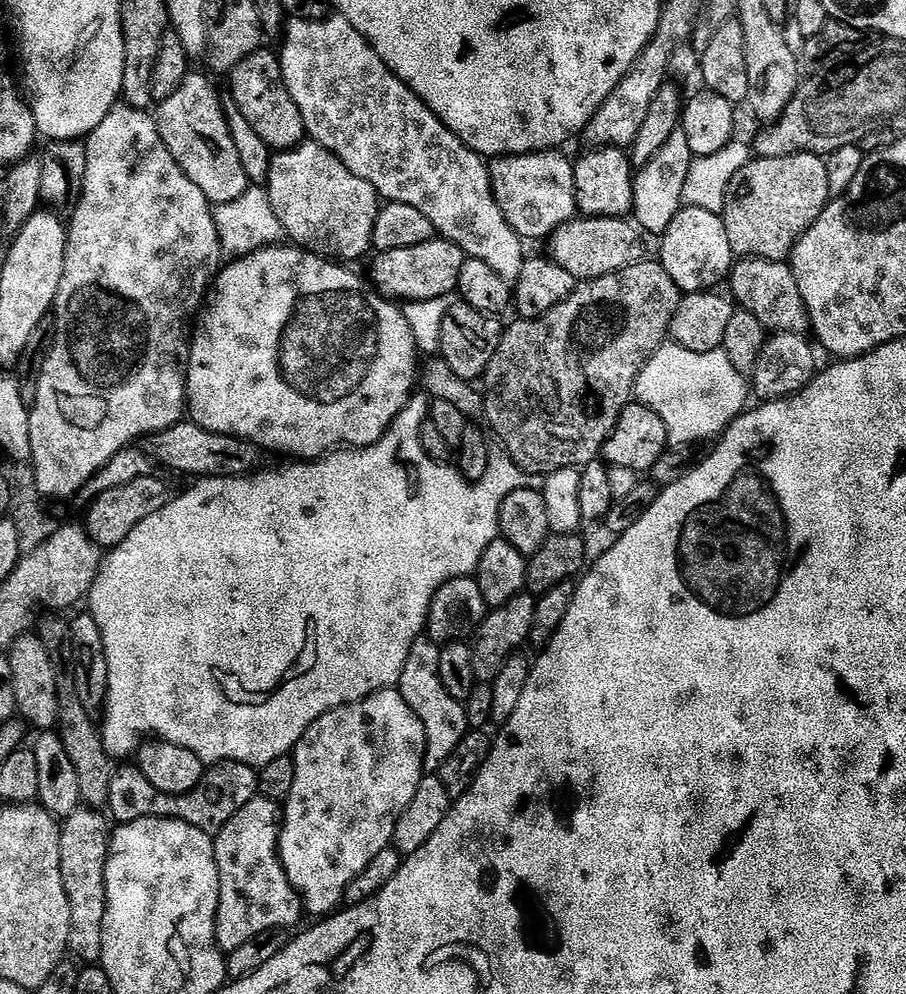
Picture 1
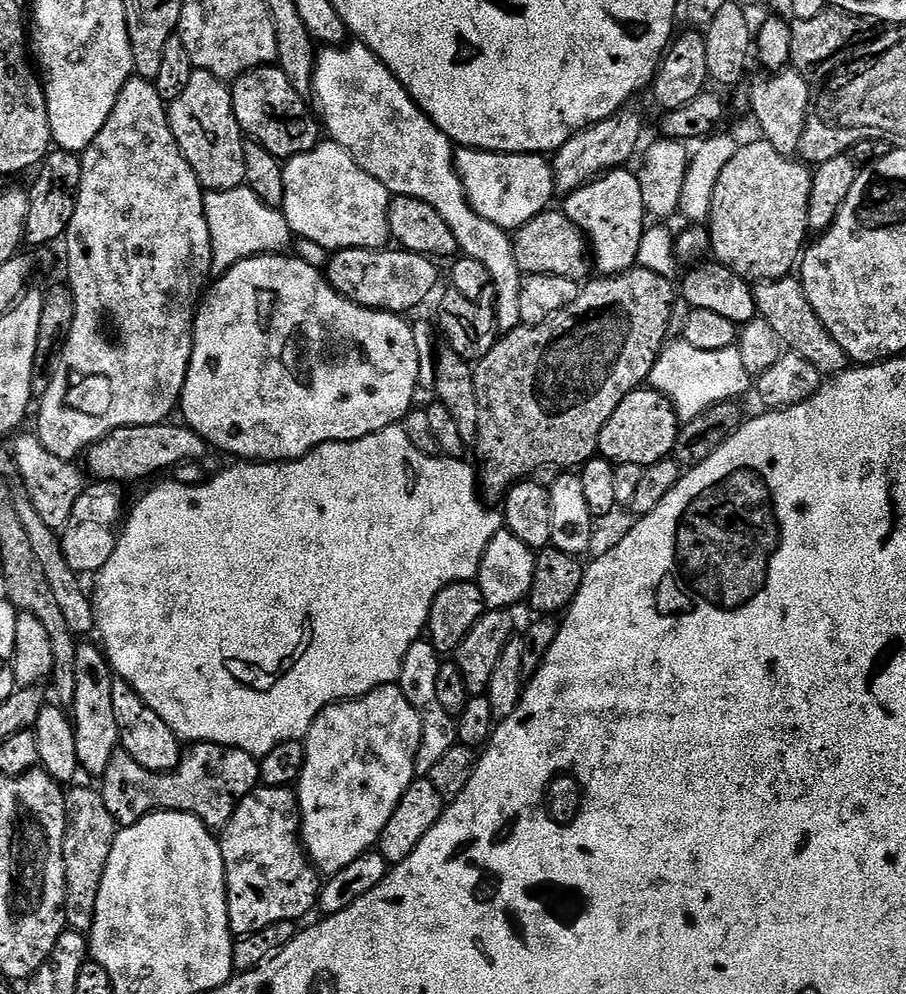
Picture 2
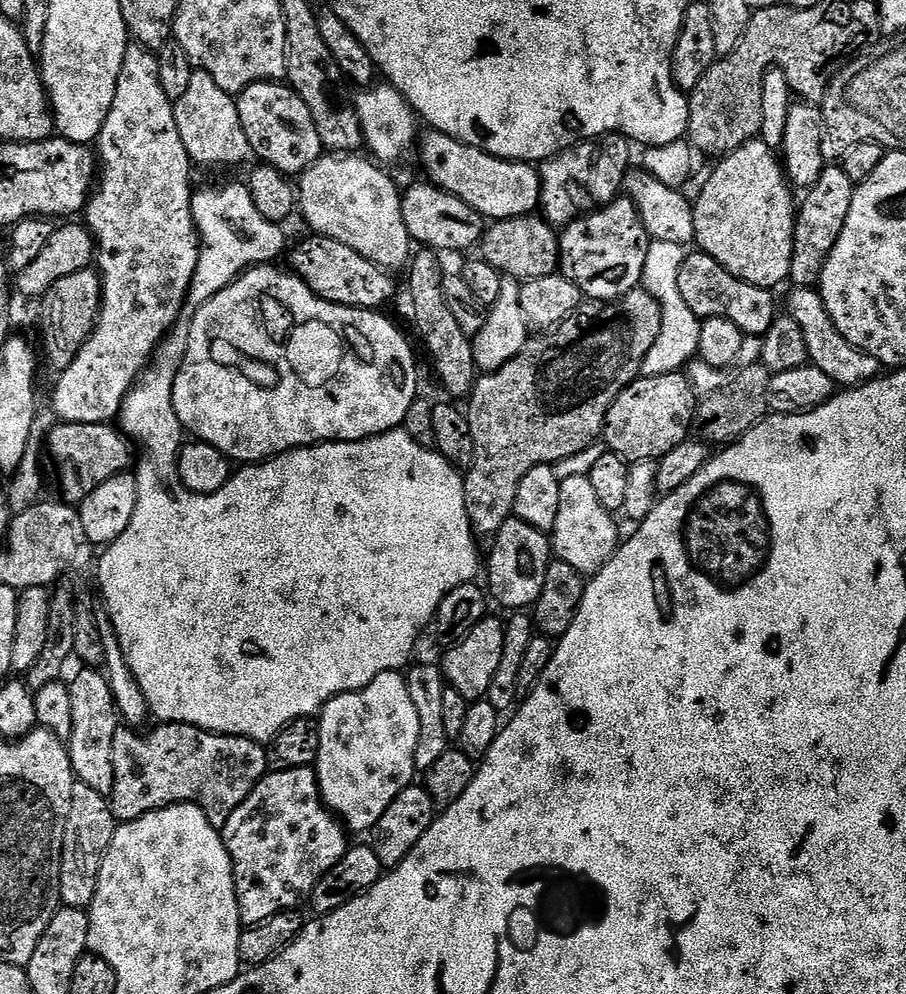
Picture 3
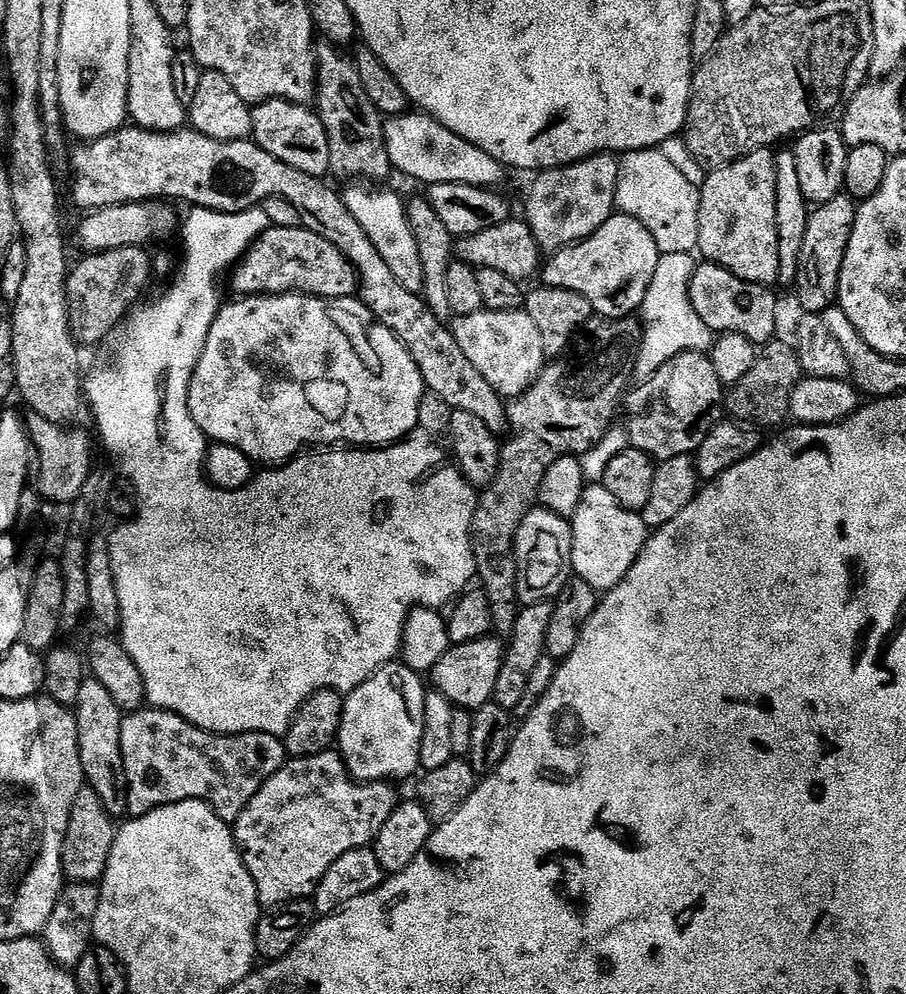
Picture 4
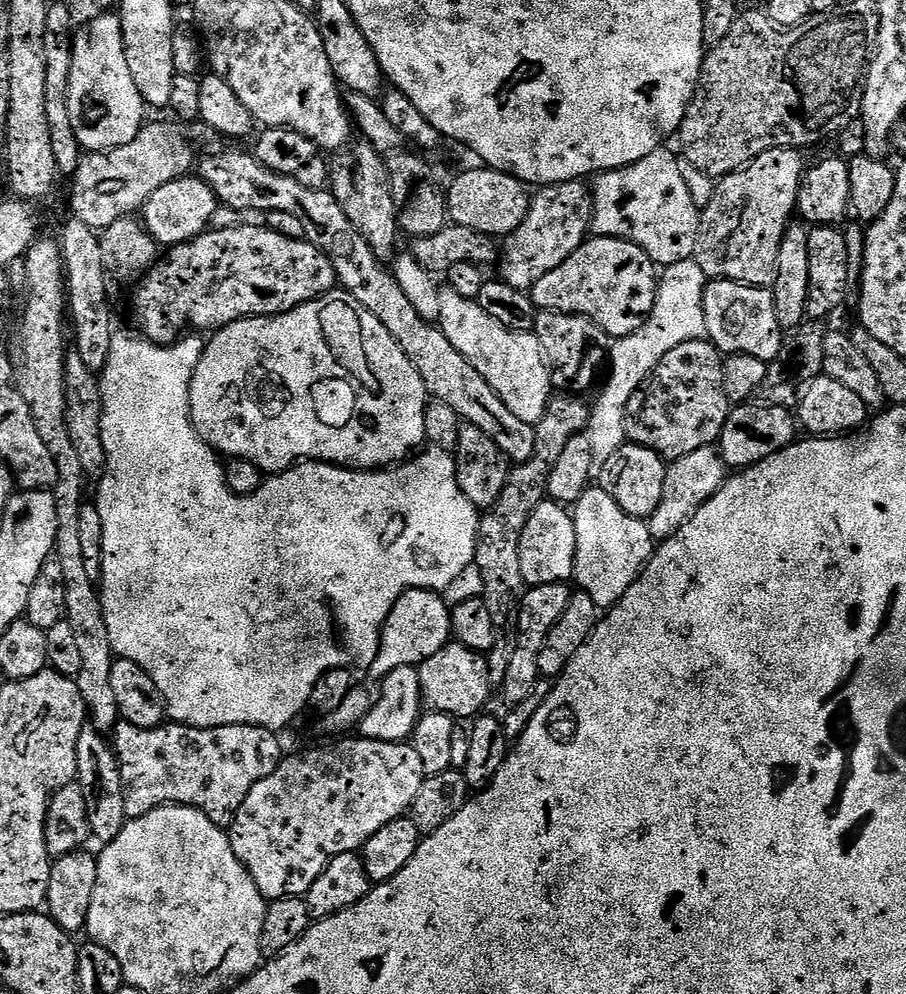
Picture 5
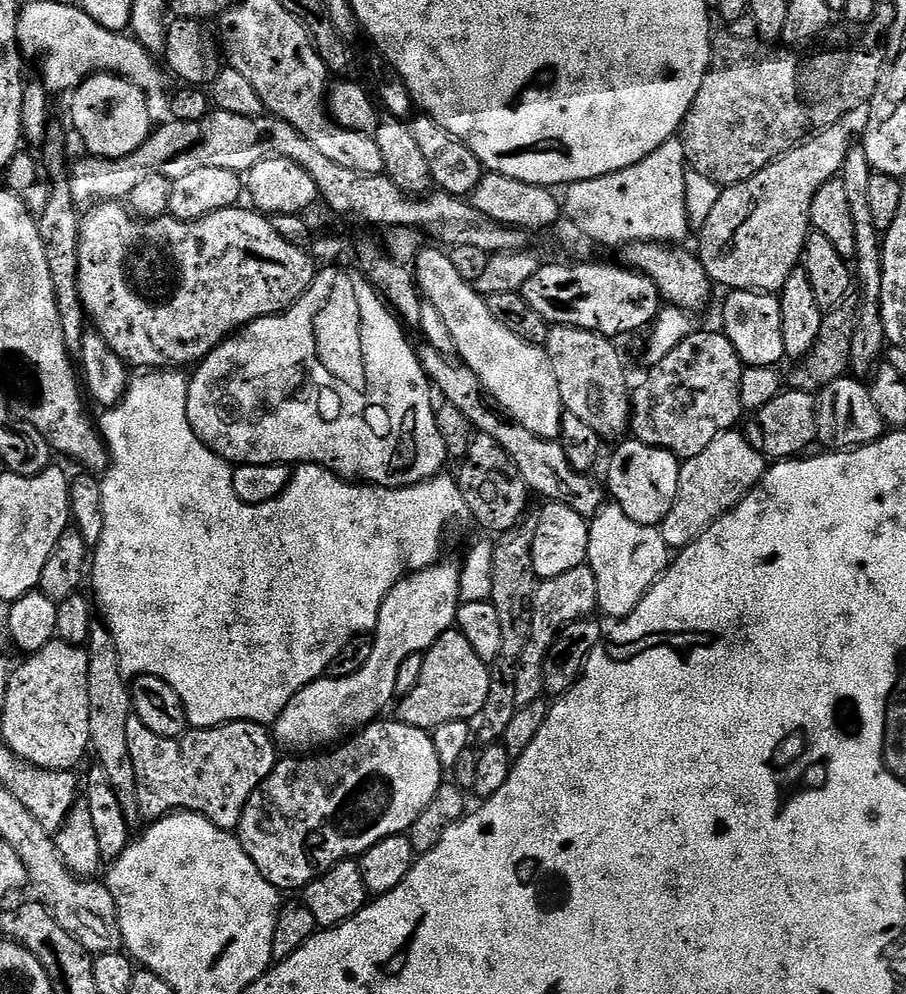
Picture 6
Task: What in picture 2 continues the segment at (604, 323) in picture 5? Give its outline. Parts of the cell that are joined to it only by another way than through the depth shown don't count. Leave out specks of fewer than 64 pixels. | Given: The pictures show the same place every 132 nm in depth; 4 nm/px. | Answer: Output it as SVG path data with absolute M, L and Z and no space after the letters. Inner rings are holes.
M627 167L605 171L599 178L563 197L562 211L584 235L590 249L590 264L601 277L619 276L637 267L636 259L646 229L640 177Z

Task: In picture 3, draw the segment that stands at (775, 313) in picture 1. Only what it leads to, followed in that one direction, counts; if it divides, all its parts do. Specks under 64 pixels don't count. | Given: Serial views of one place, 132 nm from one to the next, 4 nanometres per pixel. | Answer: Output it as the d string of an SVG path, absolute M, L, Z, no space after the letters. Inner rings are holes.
M796 288L793 293L788 300L786 312L801 327L811 367L822 370L822 374L827 374L837 386L844 390L869 384L881 375L882 365L878 362L878 358L858 350L850 342L846 342L842 334L838 334L838 326L834 326L816 288Z

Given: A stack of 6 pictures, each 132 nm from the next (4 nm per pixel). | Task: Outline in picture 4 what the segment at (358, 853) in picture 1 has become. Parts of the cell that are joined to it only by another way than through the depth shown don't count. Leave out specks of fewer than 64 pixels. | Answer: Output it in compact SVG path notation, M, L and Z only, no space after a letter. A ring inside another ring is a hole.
M393 662L379 668L375 674L362 686L358 686L352 692L347 693L344 701L344 712L341 714L340 730L338 735L338 751L344 758L344 765L347 766L348 772L354 780L361 782L397 782L404 780L407 776L415 777L420 768L420 746L422 744L422 730L424 729L424 697L426 695L426 684L422 681L421 673L410 670L407 664L403 662Z

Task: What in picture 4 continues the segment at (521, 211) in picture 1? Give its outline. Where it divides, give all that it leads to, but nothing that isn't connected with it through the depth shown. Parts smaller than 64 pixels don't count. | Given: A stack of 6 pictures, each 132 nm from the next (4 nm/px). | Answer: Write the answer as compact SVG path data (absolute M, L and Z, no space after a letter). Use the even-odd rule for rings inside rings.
M412 110L403 116L393 116L385 119L384 141L386 142L386 154L390 154L390 162L397 173L409 176L412 180L417 180L421 186L430 184L465 184L474 188L485 188L487 190L499 189L499 184L503 182L506 169L504 165L490 158L486 150L466 142L458 134L443 128L433 116L421 114Z

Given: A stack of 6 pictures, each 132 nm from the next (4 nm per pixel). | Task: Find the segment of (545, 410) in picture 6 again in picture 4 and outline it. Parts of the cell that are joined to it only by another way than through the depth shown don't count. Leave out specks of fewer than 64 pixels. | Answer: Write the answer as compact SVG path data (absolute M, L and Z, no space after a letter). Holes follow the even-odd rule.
M481 310L453 319L450 324L452 337L458 342L462 354L470 358L470 366L490 382L502 398L515 398L526 391L544 369L546 357L538 329L530 314L518 312L490 312Z

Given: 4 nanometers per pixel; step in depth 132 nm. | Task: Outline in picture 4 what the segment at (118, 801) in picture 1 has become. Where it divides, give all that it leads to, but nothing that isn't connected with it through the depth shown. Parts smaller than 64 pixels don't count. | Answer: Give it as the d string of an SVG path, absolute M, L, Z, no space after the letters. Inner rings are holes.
M145 706L139 712L130 712L121 722L120 754L122 780L126 785L126 812L129 817L145 816L156 808L167 804L177 804L187 800L202 800L211 806L219 817L228 812L227 819L236 821L246 810L250 798L264 781L283 768L286 763L284 741L279 736L262 734L261 732L243 732L237 736L217 736L207 732L190 722L186 722L178 714L166 712L162 708Z

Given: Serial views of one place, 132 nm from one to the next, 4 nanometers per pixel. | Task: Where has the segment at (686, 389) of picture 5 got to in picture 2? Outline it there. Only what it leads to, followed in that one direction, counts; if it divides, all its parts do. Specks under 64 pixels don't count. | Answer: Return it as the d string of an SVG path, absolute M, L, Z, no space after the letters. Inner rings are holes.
M641 386L626 394L622 402L618 402L618 410L614 410L606 426L602 426L598 452L603 459L609 460L614 466L633 464L645 469L654 462L672 456L681 427L682 422L676 417L671 402L651 386Z

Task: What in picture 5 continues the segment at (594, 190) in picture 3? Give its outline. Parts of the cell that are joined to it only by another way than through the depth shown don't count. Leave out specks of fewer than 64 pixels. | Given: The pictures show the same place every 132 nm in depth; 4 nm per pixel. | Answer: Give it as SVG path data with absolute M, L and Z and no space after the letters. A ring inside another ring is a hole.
M571 180L561 184L549 184L539 189L540 193L532 196L532 207L522 226L514 230L508 236L503 237L502 251L498 256L499 279L505 284L514 286L518 290L528 292L538 283L547 281L578 250L584 245L584 241L589 239L592 230L592 190L584 180Z

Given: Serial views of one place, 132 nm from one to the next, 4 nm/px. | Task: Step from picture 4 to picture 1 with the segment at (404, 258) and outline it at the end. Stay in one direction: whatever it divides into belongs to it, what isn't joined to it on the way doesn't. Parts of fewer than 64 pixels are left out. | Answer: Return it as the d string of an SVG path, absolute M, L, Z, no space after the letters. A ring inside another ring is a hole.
M305 142L297 148L277 151L272 158L266 191L270 206L274 206L274 214L278 214L278 222L284 227L284 236L292 239L289 241L293 245L336 262L356 260L370 252L374 222L380 213L382 201L370 182L358 178L358 174L351 172L333 152L322 145Z

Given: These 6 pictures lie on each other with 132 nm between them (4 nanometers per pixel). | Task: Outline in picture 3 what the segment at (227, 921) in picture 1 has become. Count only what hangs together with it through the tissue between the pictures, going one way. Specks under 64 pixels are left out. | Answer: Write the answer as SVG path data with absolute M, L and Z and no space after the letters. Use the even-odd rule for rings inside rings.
M315 767L269 771L254 786L254 790L230 814L222 830L224 845L232 859L236 876L236 893L240 903L241 925L260 924L280 912L299 909L316 883L348 852L350 841L345 825L324 805Z

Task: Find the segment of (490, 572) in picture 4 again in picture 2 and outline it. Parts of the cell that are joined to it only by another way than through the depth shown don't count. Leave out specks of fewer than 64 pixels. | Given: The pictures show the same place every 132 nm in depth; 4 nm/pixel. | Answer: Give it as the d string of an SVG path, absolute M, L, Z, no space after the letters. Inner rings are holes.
M639 266L629 268L627 272L622 272L619 276L595 279L589 279L581 287L578 298L574 302L570 302L570 306L566 306L566 310L558 310L558 314L554 314L549 320L533 328L521 326L515 328L513 332L501 335L497 339L496 345L490 350L490 354L475 361L472 377L474 378L474 390L478 390L478 438L474 451L476 451L477 460L475 463L478 465L478 488L485 501L503 501L512 485L519 484L521 480L531 477L533 472L540 467L554 463L562 470L572 470L577 466L583 466L587 460L593 459L600 447L602 426L606 426L610 414L614 414L614 410L618 410L618 402L622 402L622 398L626 398L626 394L630 394L647 381L660 349L669 339L674 317L672 303L678 300L678 292L675 287L672 289L674 284L671 279L660 277Z

